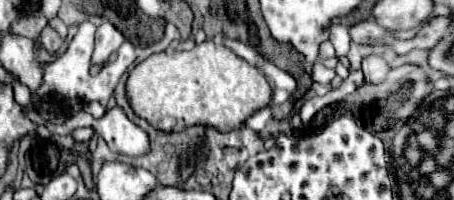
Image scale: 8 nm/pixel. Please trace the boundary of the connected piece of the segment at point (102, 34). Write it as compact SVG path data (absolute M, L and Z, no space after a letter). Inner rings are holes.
M104 21L96 31L96 47L92 53L92 63L94 65L106 63L122 43L124 43L124 35L110 21Z

